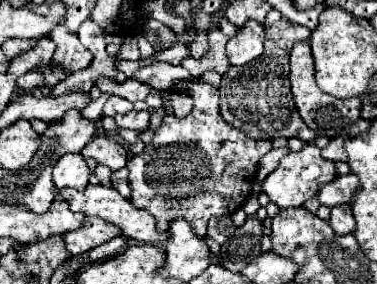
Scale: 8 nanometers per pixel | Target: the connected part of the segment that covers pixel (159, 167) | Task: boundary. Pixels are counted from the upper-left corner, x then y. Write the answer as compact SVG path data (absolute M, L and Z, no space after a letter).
M182 80L176 90L188 90L194 98L190 116L178 120L166 114L154 140L140 156L128 160L132 204L148 210L156 218L158 232L164 232L170 220L184 218L196 236L206 236L206 224L212 216L234 214L250 194L250 180L256 174L258 160L272 150L270 140L246 138L222 122L218 107L218 90L208 84Z

